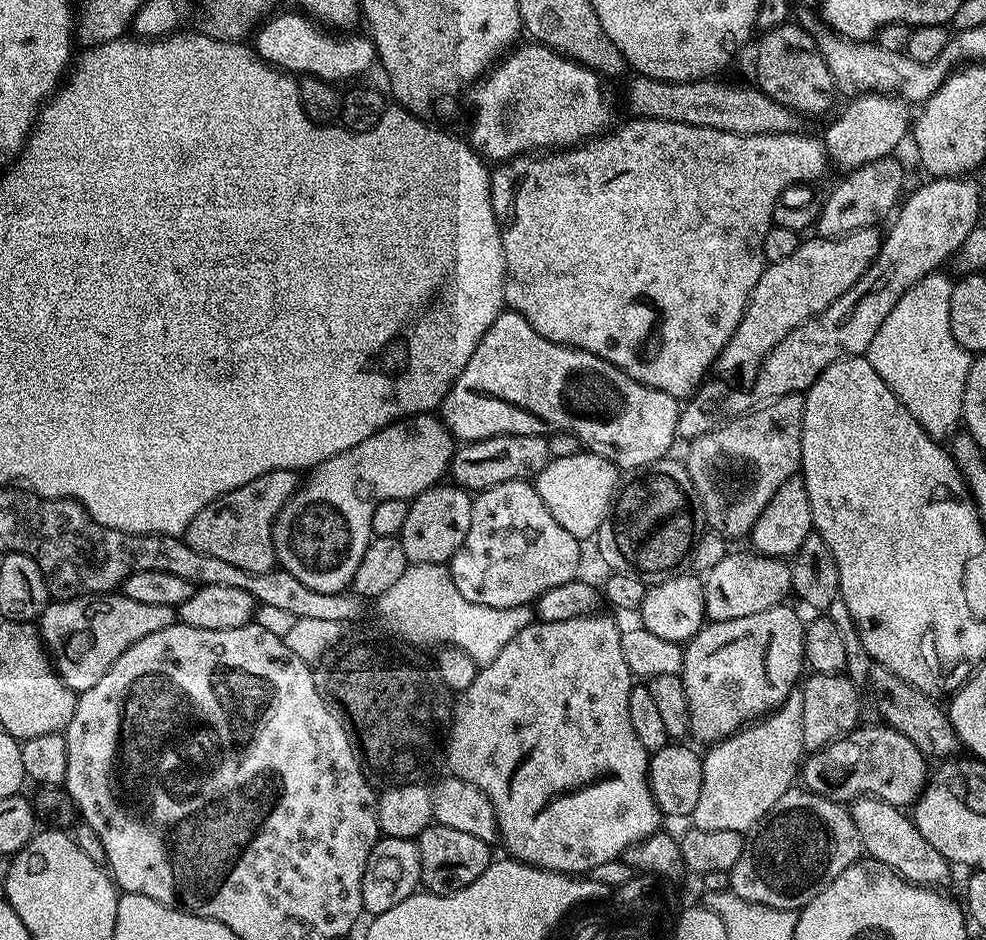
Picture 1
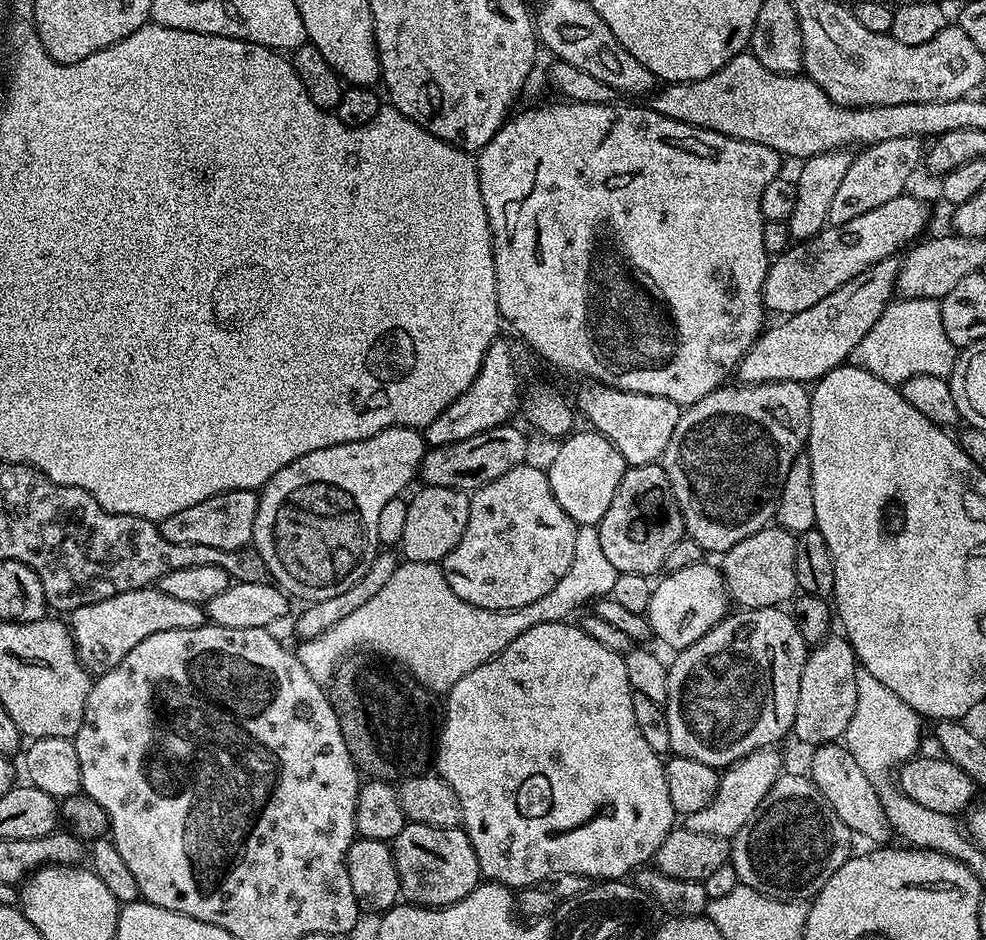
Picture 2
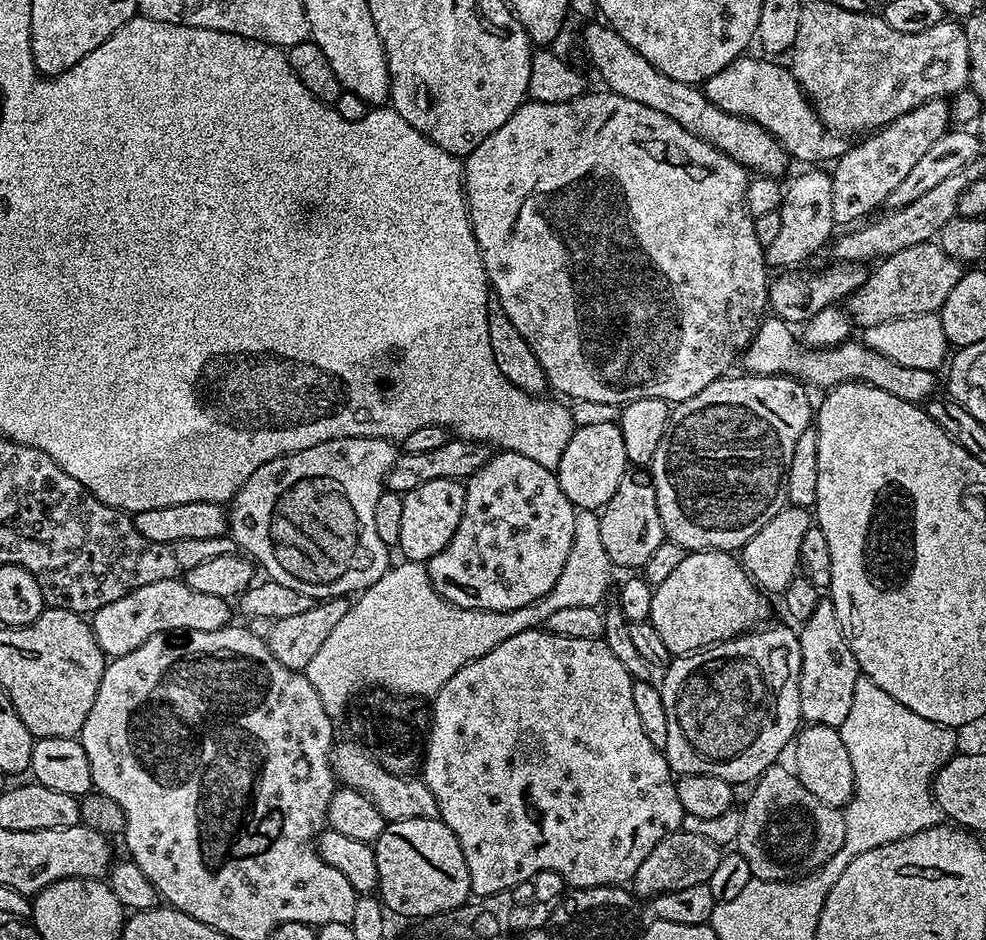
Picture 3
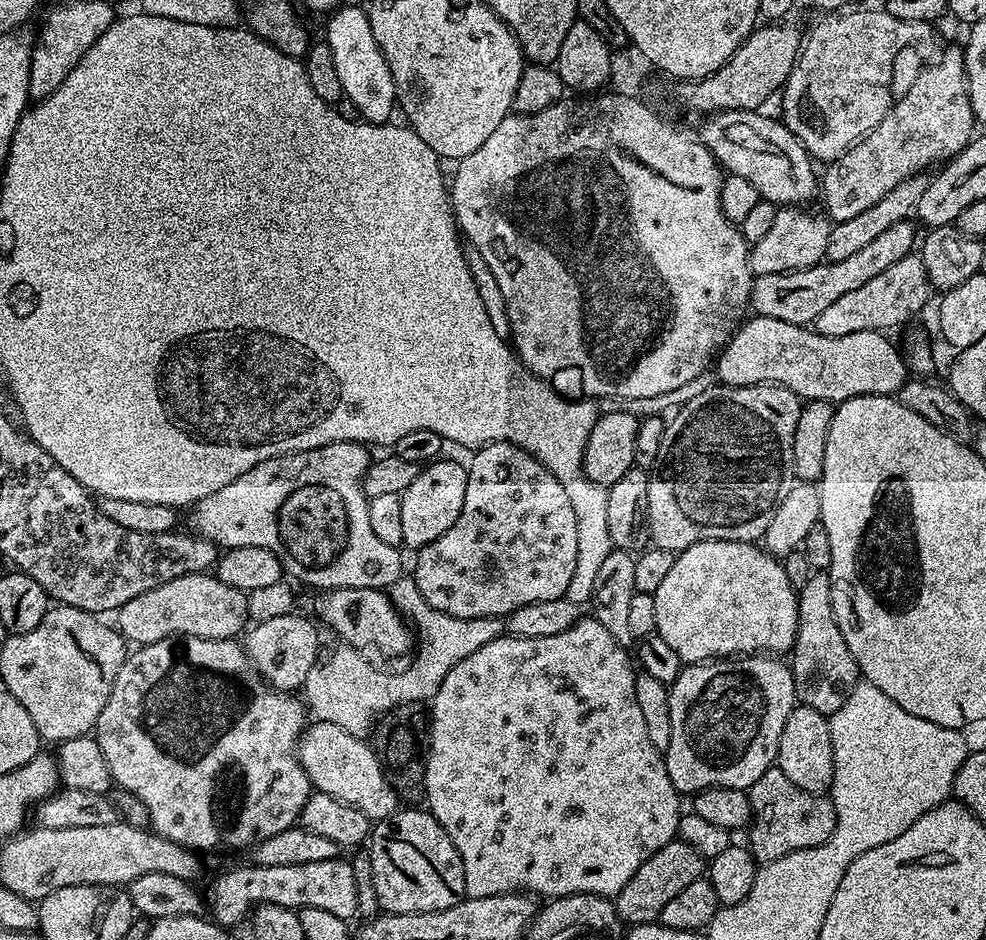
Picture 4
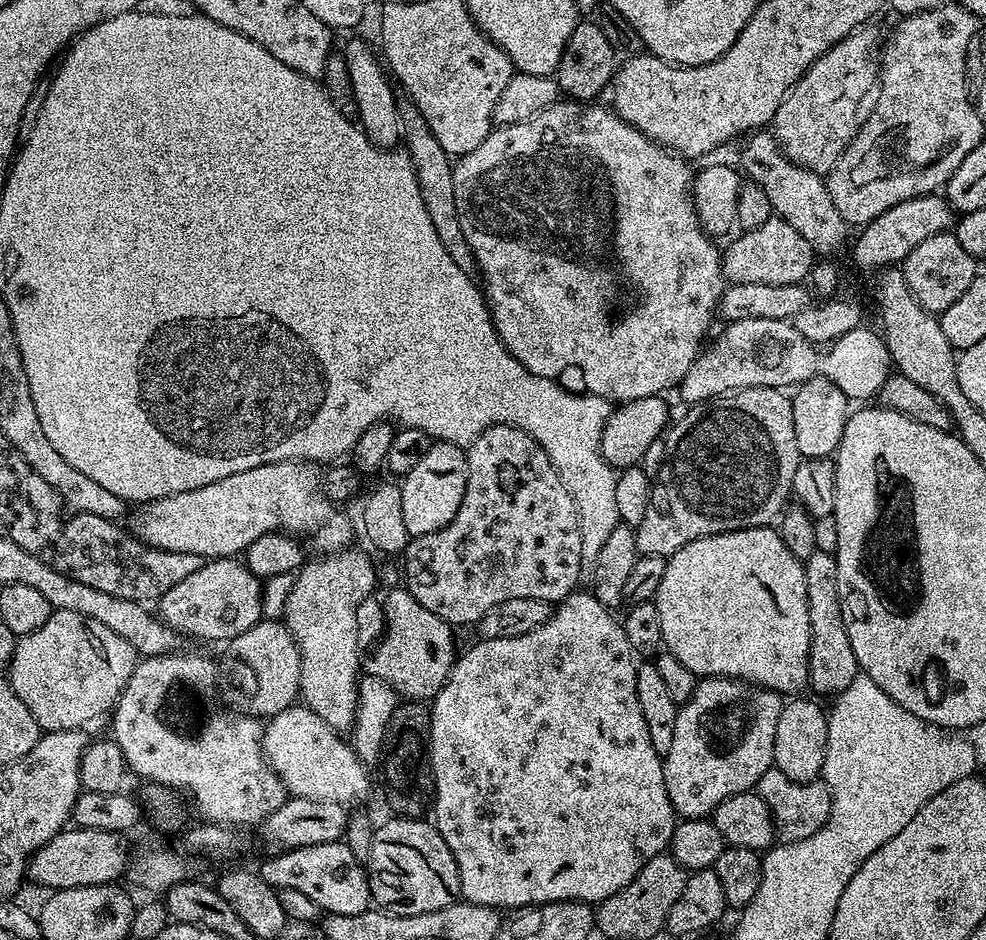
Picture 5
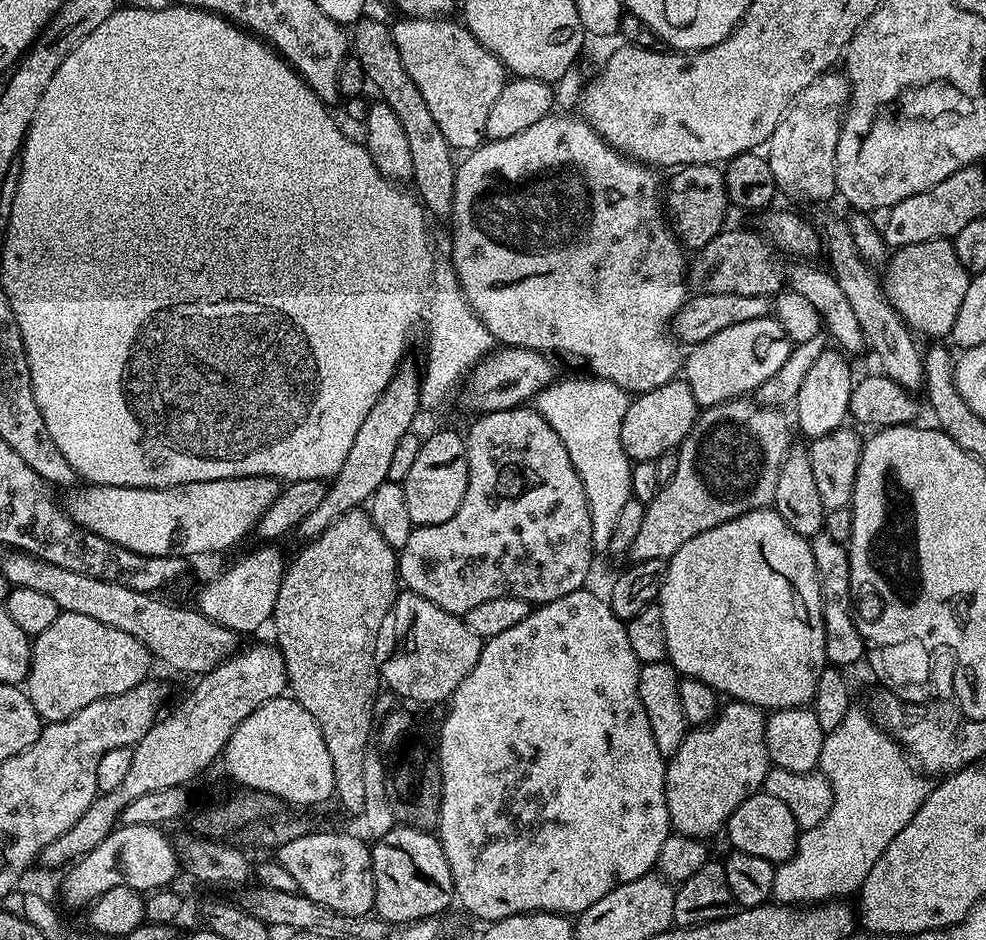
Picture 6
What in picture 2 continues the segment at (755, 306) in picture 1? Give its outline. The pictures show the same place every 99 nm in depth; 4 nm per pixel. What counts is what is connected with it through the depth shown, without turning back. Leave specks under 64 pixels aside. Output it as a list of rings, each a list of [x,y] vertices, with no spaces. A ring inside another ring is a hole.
[[[901,194],[890,198],[890,202],[882,202],[882,206],[874,206],[874,210],[866,210],[866,214],[858,214],[858,218],[850,218],[850,222],[825,226],[817,236],[793,243],[781,256],[775,257],[769,263],[768,273],[764,279],[765,309],[769,313],[781,312],[779,315],[784,318],[802,310],[810,310],[814,302],[822,302],[826,294],[834,294],[838,286],[850,282],[850,278],[858,278],[862,270],[886,258],[896,256],[899,248],[907,249],[913,242],[919,241],[925,235],[924,227],[928,224],[928,204],[916,196],[908,195]]]

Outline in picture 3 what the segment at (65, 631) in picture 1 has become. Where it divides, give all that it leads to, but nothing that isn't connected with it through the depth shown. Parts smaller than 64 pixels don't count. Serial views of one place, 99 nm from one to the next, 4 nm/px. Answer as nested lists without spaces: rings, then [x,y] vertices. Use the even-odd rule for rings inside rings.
[[[183,579],[163,580],[162,582],[150,582],[150,586],[142,586],[126,598],[118,598],[118,602],[110,602],[110,606],[102,606],[97,612],[91,613],[90,623],[92,633],[96,636],[105,657],[115,658],[130,654],[142,642],[146,642],[154,634],[163,632],[189,632],[190,630],[218,630],[219,628],[229,627],[232,616],[229,601],[222,598],[214,598],[214,594],[202,594],[199,590],[194,590],[189,584],[184,583]]]

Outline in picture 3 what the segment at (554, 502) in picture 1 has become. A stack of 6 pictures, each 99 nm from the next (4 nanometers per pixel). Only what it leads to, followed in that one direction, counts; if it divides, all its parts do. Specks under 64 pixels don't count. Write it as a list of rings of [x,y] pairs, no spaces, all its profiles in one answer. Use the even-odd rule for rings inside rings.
[[[596,420],[593,424],[584,424],[575,429],[562,450],[562,458],[555,468],[556,480],[562,486],[566,498],[577,509],[600,510],[614,498],[622,474],[629,471],[630,461],[626,454],[626,442],[622,442],[622,430],[619,423],[608,420]]]

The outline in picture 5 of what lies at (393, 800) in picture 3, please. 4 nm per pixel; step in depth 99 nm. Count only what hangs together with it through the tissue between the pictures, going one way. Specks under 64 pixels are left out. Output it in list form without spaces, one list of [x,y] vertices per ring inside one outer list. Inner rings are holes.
[[[303,706],[287,708],[271,717],[264,724],[264,737],[260,739],[260,746],[264,757],[268,760],[268,765],[275,770],[278,778],[284,783],[285,789],[292,796],[315,800],[336,800],[345,806],[353,806],[352,804],[362,803],[372,788],[371,782],[368,781],[369,769],[364,761],[356,757],[351,743],[341,733],[326,726],[326,722],[318,718],[318,714],[314,714]]]

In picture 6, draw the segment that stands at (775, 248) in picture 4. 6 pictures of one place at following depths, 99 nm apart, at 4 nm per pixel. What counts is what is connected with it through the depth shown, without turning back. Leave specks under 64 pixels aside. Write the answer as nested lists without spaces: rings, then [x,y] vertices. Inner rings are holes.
[[[720,231],[691,257],[686,268],[686,280],[697,293],[706,294],[758,294],[775,297],[782,288],[782,268],[776,265],[777,253],[759,231]]]

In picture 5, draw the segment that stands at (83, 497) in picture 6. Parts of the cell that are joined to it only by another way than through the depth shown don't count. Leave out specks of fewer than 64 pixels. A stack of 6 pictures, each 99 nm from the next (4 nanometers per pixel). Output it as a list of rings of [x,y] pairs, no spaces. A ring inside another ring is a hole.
[[[283,460],[230,474],[230,478],[210,482],[210,486],[198,486],[198,490],[170,494],[166,498],[141,503],[137,507],[140,509],[131,513],[133,516],[130,531],[142,542],[155,548],[174,550],[182,554],[198,554],[205,558],[239,557],[244,548],[254,542],[254,538],[262,538],[262,534],[278,532],[281,529],[301,537],[316,536],[316,548],[320,551],[317,553],[339,552],[353,543],[352,524],[348,521],[347,514],[339,512],[336,509],[339,507],[324,495],[322,472],[316,468],[319,467],[312,462]]]

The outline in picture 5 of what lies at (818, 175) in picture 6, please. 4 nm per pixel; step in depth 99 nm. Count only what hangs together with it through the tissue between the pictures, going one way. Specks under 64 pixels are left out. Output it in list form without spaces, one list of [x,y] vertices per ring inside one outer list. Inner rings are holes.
[[[861,26],[842,42],[822,54],[806,74],[788,91],[778,106],[774,135],[781,150],[795,164],[812,172],[827,174],[838,162],[846,146],[870,118],[880,93],[878,49],[882,36],[872,26]]]

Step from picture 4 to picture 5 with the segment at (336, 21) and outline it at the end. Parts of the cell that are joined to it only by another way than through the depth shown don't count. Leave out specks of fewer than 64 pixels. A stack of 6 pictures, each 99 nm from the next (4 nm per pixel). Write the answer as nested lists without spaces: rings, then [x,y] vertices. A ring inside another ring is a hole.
[[[352,40],[342,49],[346,70],[350,70],[350,86],[352,87],[350,100],[351,103],[356,103],[356,112],[360,115],[358,124],[363,128],[368,140],[379,148],[392,150],[402,140],[400,115],[396,112],[398,96],[397,93],[392,93],[393,81],[382,63],[377,49],[373,45],[372,48],[364,40]]]

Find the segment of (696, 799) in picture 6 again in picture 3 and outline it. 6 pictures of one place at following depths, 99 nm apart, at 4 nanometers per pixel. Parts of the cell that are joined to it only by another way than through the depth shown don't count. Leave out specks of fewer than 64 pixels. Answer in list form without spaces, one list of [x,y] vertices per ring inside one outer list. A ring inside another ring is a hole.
[[[760,626],[743,636],[734,636],[730,640],[721,640],[719,644],[702,648],[698,652],[690,652],[686,656],[677,656],[663,669],[664,681],[659,681],[658,687],[662,694],[662,706],[666,706],[666,746],[663,754],[677,777],[690,774],[710,774],[714,778],[722,778],[726,783],[739,786],[751,785],[765,772],[768,767],[781,759],[784,747],[793,743],[794,737],[802,727],[800,714],[800,667],[802,666],[802,650],[800,638],[795,627],[768,628]]]

